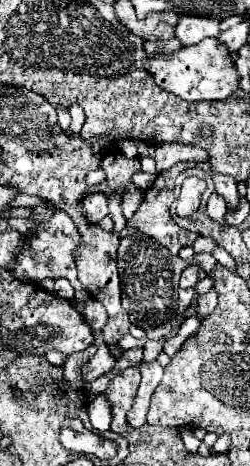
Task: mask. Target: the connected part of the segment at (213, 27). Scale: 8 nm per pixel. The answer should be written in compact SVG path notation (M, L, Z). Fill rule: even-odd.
M181 16L179 24L175 24L175 38L183 46L193 46L203 38L219 36L219 20L199 18L199 16Z

